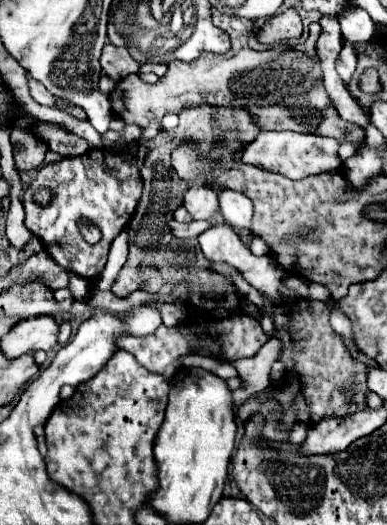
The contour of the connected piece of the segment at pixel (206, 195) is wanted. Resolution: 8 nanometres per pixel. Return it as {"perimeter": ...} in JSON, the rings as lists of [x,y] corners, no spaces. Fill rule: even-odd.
{"perimeter":[[[192,187],[184,195],[184,207],[194,219],[210,219],[218,211],[218,195],[210,187]]]}

